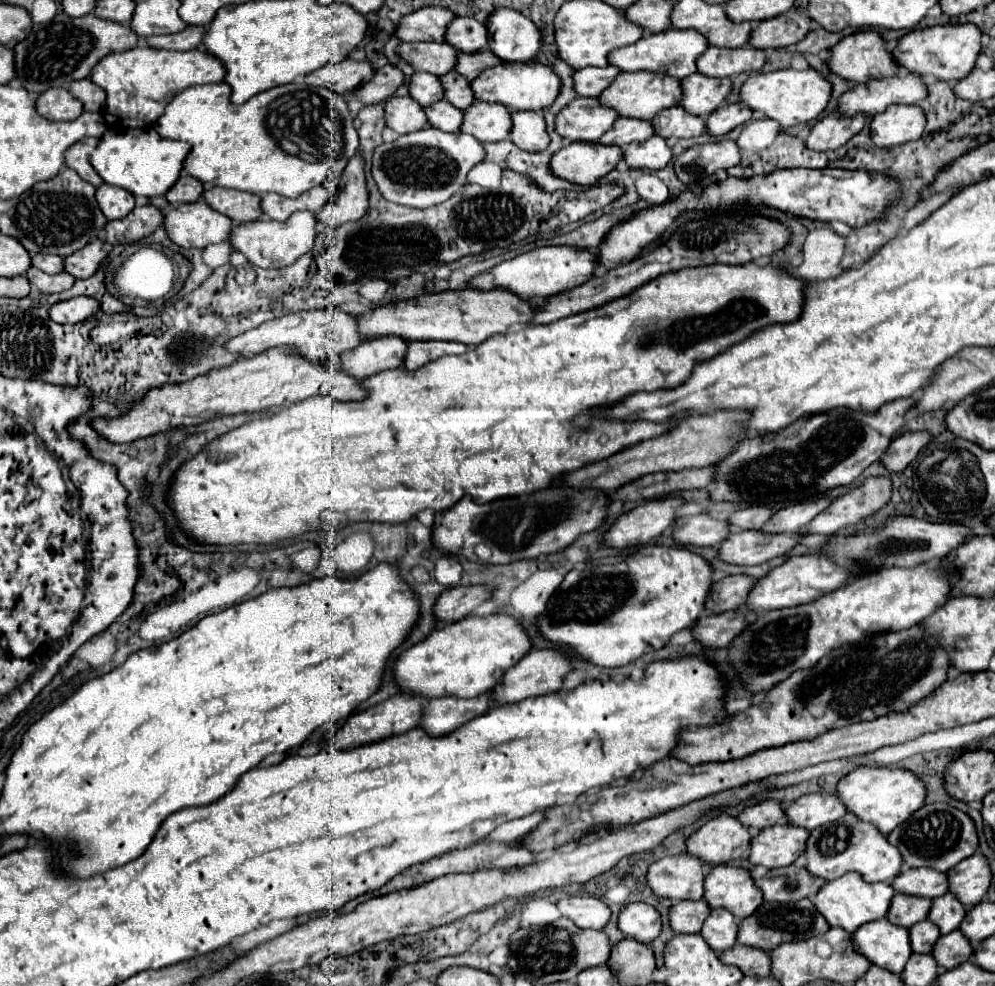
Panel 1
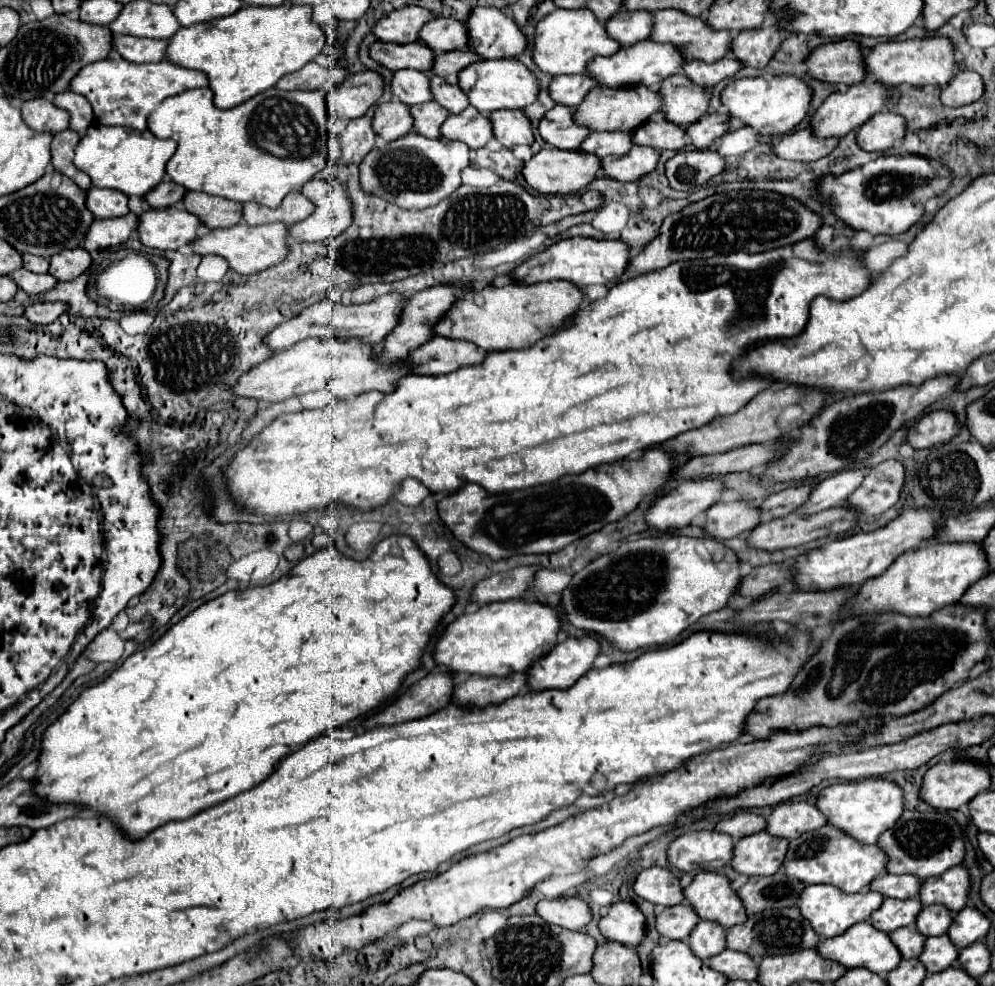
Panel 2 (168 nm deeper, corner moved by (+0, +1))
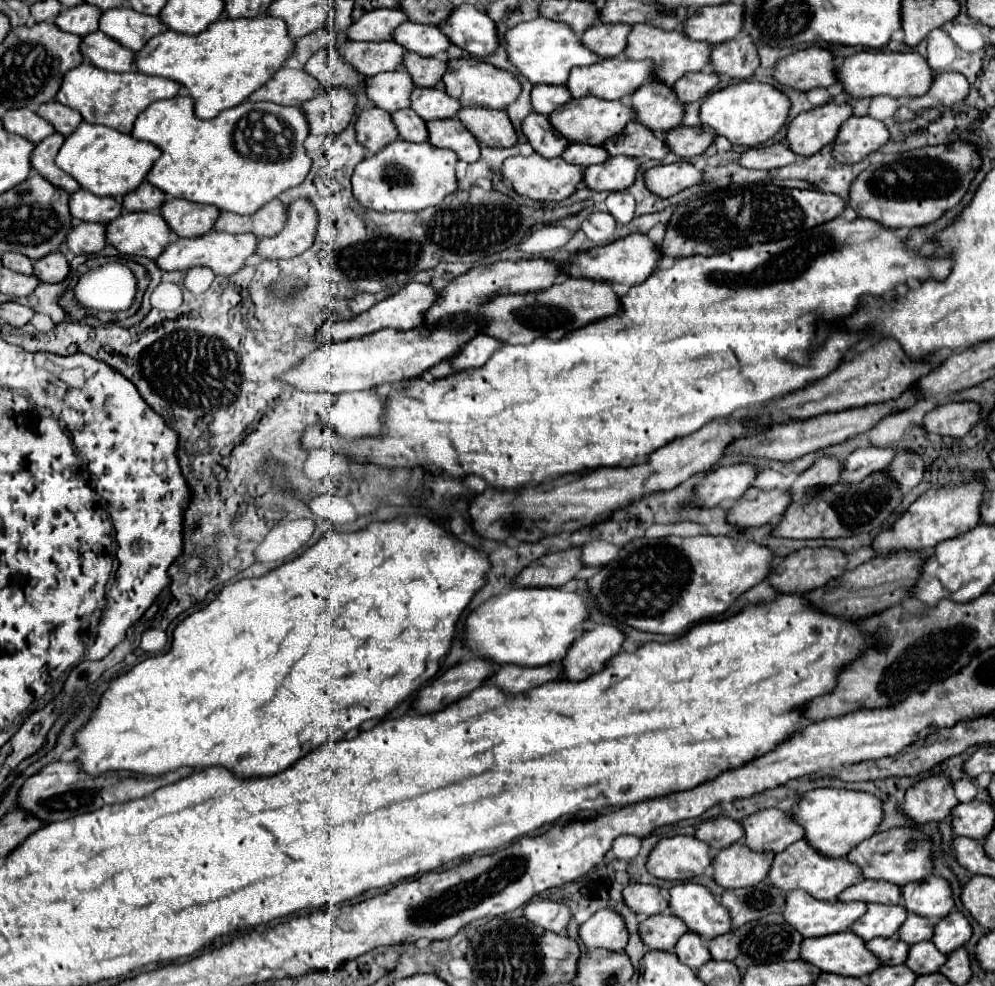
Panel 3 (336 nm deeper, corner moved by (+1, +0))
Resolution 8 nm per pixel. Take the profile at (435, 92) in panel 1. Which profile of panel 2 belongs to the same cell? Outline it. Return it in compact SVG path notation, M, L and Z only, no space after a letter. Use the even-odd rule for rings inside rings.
M398 70L390 82L392 96L406 106L422 104L430 100L430 80L418 70Z

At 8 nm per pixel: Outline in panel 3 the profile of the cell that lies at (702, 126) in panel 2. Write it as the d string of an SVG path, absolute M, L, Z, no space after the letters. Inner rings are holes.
M677 127L671 129L669 135L663 135L665 143L669 145L669 149L681 157L681 159L689 159L695 155L705 153L705 149L713 143L715 139L715 131L709 131L709 127Z

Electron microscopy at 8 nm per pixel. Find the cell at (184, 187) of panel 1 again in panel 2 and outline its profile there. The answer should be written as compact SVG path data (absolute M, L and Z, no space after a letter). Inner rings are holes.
M168 178L162 180L154 190L150 190L144 200L150 204L150 208L168 208L168 206L174 206L176 202L182 200L182 194L186 190L174 182L170 182Z

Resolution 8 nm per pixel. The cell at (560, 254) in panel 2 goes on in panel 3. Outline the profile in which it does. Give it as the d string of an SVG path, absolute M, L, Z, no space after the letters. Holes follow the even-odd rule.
M633 233L633 235L627 235L623 239L613 241L609 245L577 251L575 255L571 255L567 261L561 263L561 271L567 277L585 277L585 279L593 279L593 281L637 285L637 283L645 281L653 273L655 263L659 259L661 259L661 253L659 253L657 245L647 235Z

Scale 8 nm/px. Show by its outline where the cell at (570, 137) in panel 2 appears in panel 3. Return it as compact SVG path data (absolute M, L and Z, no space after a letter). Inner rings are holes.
M537 113L527 115L523 121L523 133L527 141L533 145L533 149L547 159L561 157L565 145L569 145L567 139L561 139L561 135L553 131L553 125L549 123L547 115L537 115Z

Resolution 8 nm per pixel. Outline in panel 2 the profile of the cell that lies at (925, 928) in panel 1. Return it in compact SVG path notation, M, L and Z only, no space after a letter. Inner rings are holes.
M906 926L906 928L898 928L898 930L890 932L890 940L898 948L900 956L904 960L910 960L910 958L918 958L926 938L922 938L922 934L918 934L914 930L914 926Z

